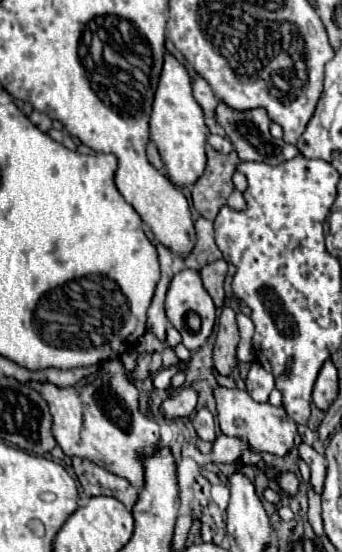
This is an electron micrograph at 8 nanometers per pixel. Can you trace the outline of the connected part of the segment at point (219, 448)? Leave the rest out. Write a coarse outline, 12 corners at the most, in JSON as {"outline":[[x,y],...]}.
{"outline":[[225,435],[218,436],[209,454],[195,446],[183,448],[197,464],[231,463],[248,445]]}

